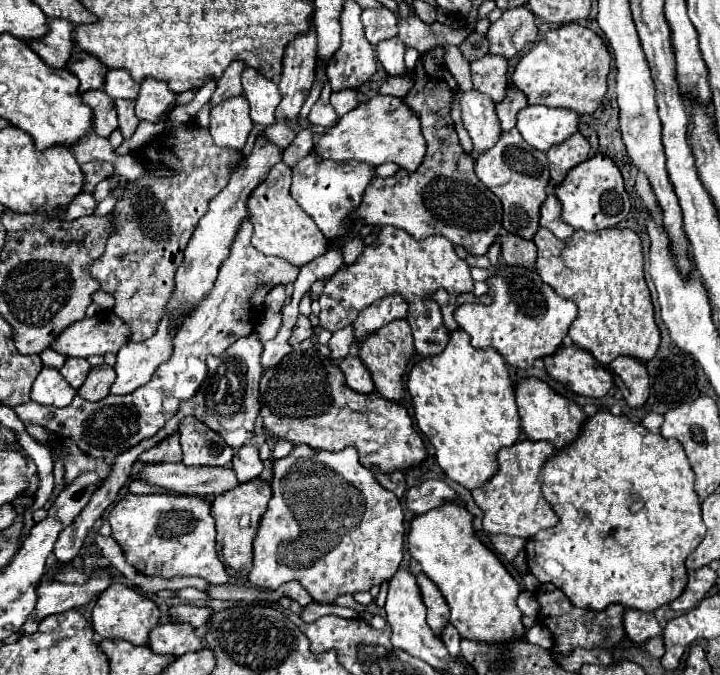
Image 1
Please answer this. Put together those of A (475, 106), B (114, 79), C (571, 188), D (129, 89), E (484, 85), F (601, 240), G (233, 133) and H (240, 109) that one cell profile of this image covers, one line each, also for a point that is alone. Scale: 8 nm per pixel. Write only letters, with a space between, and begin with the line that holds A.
A
B D
C
E
F
G H

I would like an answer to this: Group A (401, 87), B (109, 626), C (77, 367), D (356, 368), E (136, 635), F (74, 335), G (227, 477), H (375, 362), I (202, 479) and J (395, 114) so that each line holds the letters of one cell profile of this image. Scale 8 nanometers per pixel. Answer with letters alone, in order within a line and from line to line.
A
B E
C
D
F
G I
H
J

